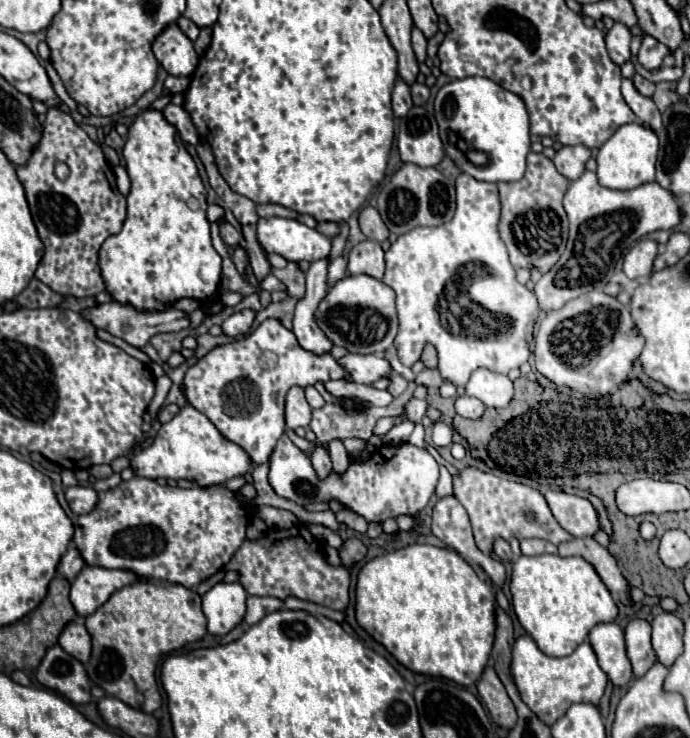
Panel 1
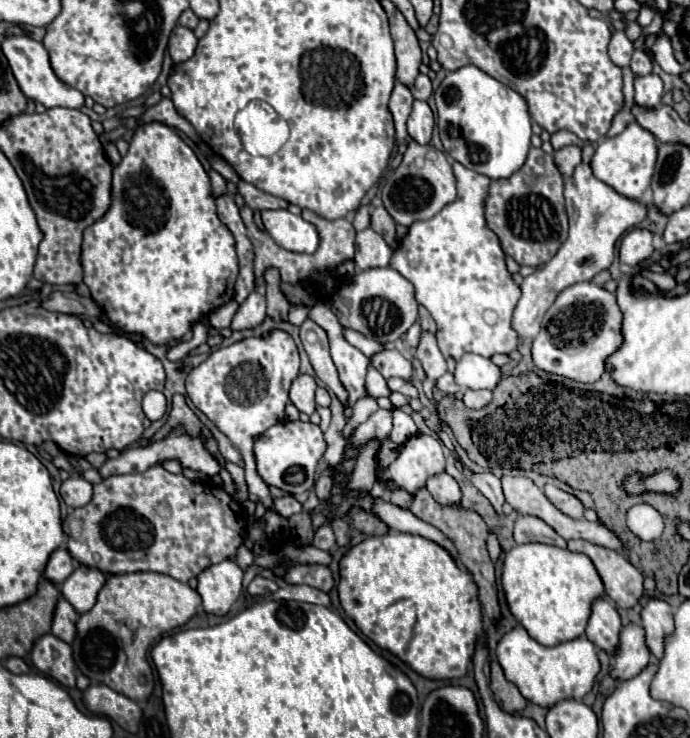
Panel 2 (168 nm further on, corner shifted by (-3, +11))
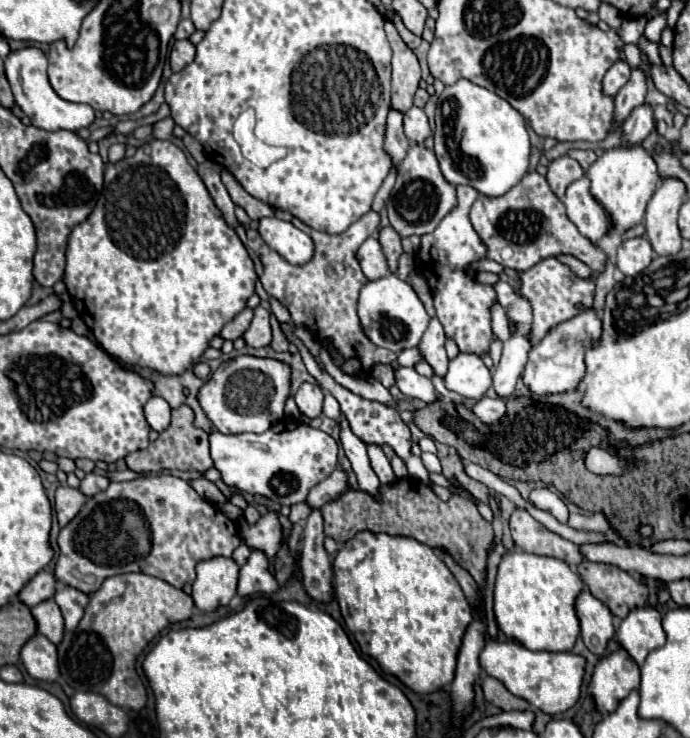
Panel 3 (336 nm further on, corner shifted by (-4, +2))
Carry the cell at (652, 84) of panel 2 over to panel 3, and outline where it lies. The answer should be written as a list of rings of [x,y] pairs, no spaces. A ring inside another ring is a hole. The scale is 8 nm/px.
[[[647,104],[639,106],[621,126],[623,146],[639,146],[647,138],[647,134],[653,130],[653,126],[655,126],[653,108]]]

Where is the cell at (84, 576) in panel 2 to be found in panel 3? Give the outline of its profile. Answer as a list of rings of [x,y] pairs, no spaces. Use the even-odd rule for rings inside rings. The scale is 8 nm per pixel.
[[[57,584],[53,600],[61,608],[61,614],[63,614],[63,620],[65,620],[65,630],[73,630],[79,624],[79,620],[83,618],[89,596],[79,592],[79,590],[73,590],[71,586]]]

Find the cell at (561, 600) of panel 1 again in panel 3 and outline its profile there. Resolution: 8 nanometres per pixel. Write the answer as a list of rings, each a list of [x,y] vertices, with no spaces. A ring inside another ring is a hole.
[[[521,550],[507,552],[501,558],[495,578],[495,622],[505,636],[521,642],[529,650],[569,652],[579,636],[575,598],[581,592],[581,588],[583,582],[563,560],[537,556]]]

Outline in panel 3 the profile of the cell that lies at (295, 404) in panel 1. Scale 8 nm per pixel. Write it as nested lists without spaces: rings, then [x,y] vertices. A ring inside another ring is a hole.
[[[301,384],[295,394],[295,402],[305,416],[317,418],[323,410],[323,390],[317,384]]]

